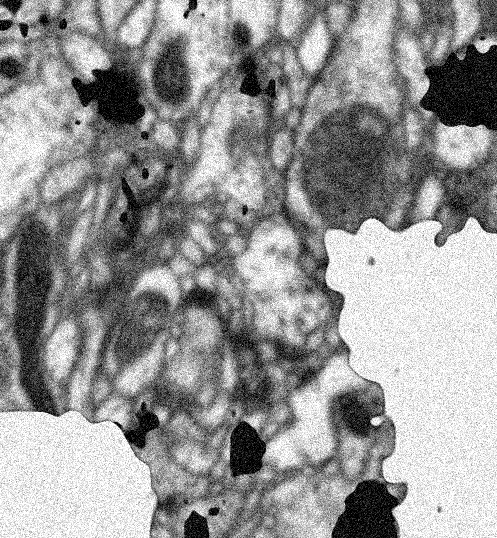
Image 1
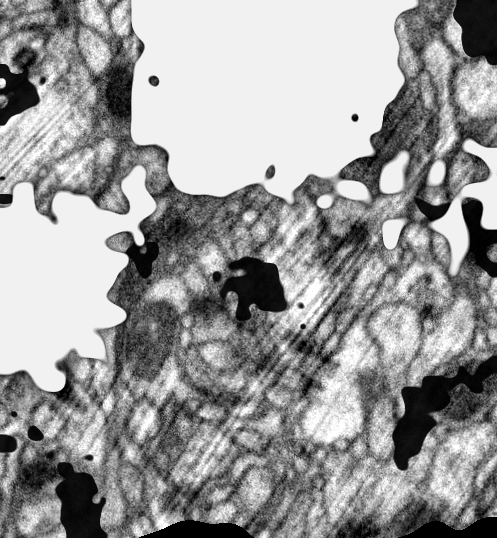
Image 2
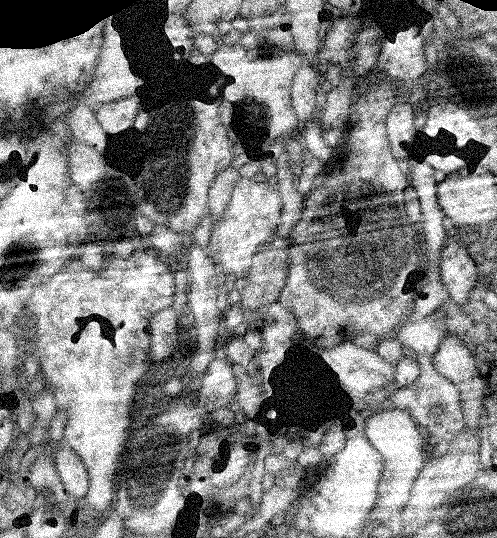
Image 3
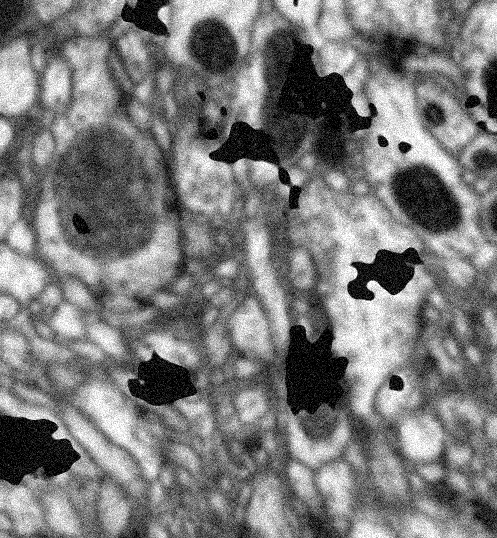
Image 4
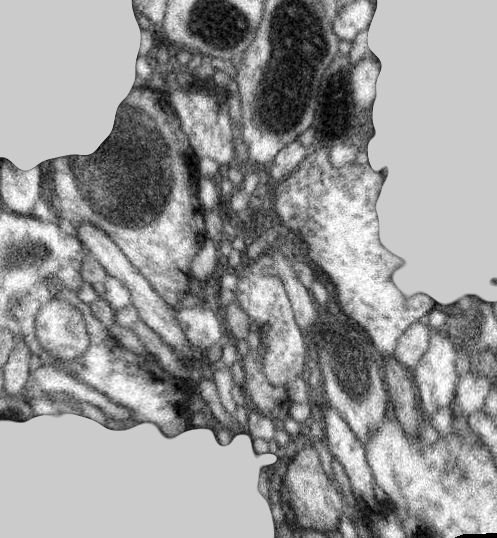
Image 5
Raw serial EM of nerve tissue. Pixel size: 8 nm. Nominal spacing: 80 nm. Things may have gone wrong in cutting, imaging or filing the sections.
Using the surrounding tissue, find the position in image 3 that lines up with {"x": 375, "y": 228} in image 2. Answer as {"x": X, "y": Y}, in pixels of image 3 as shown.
{"x": 361, "y": 329}

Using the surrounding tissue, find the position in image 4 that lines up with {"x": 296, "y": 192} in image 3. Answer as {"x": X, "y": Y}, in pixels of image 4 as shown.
{"x": 168, "y": 143}

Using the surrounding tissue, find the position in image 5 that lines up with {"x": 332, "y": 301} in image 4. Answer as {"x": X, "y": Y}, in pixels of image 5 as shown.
{"x": 336, "y": 266}

